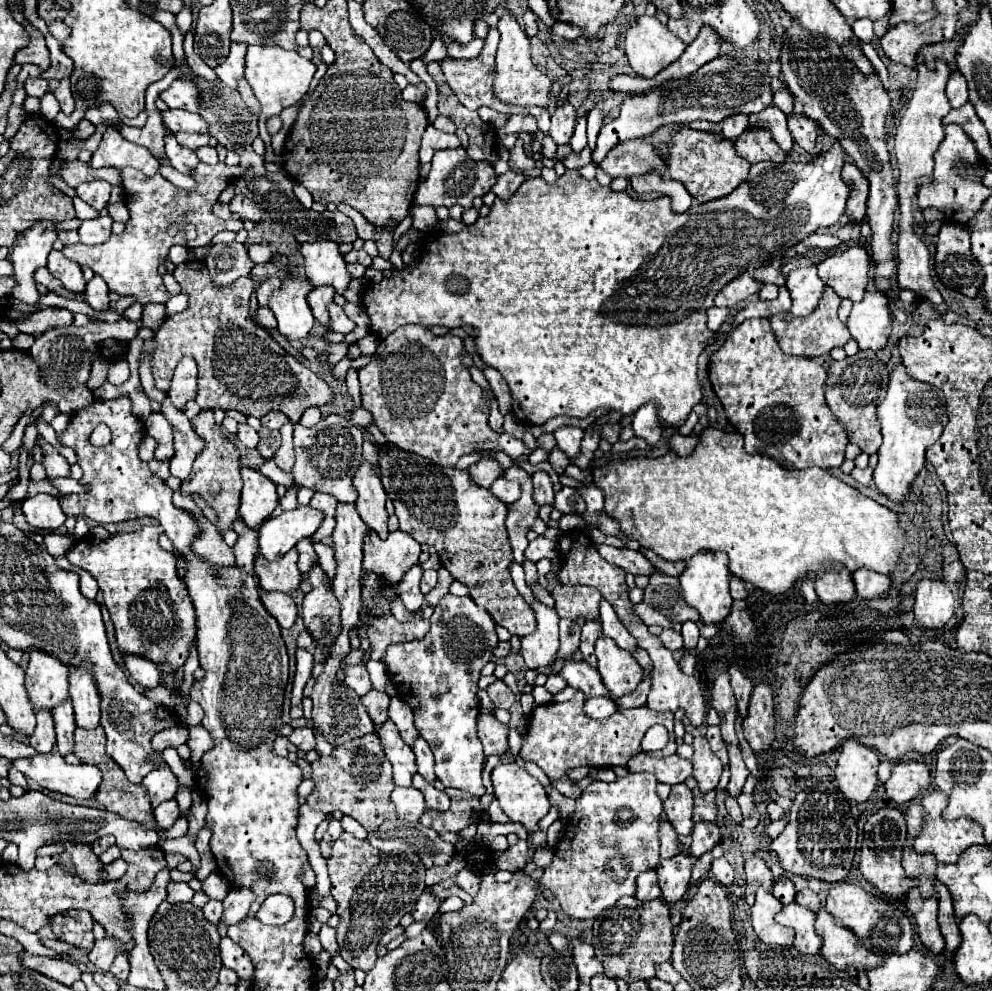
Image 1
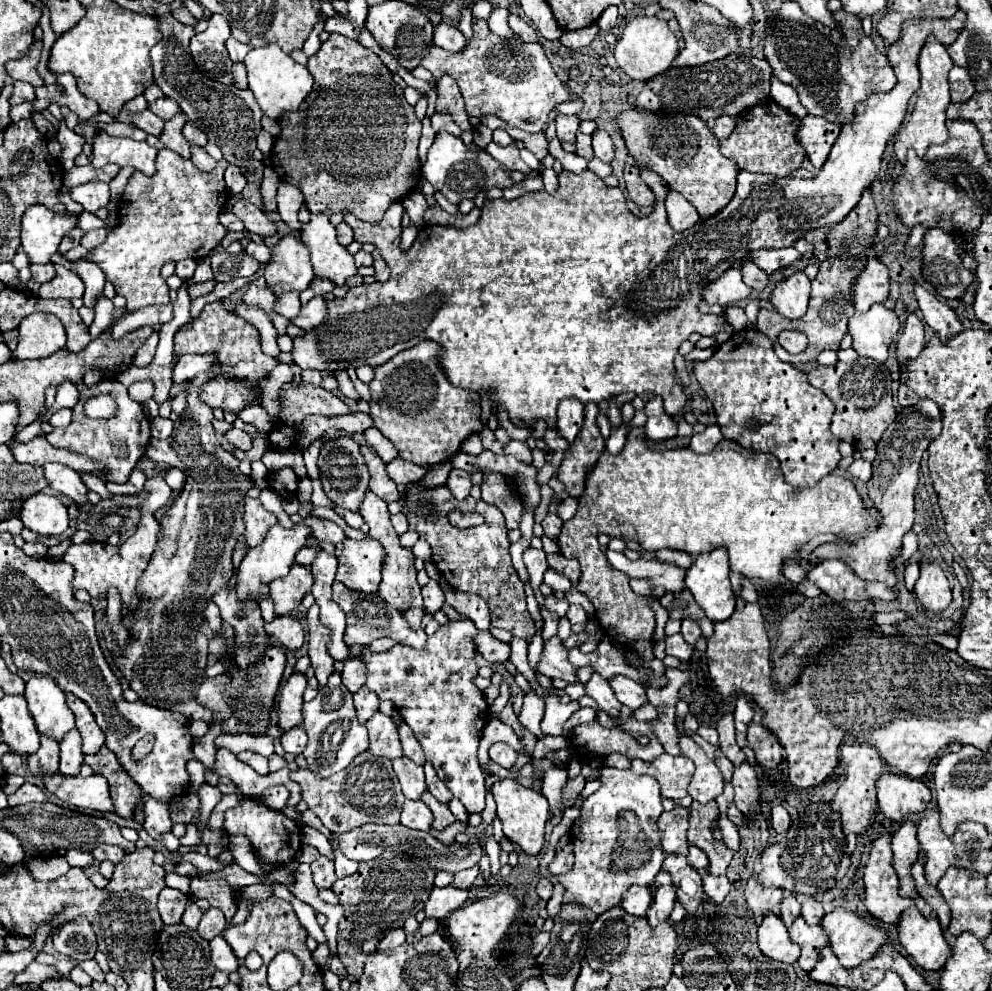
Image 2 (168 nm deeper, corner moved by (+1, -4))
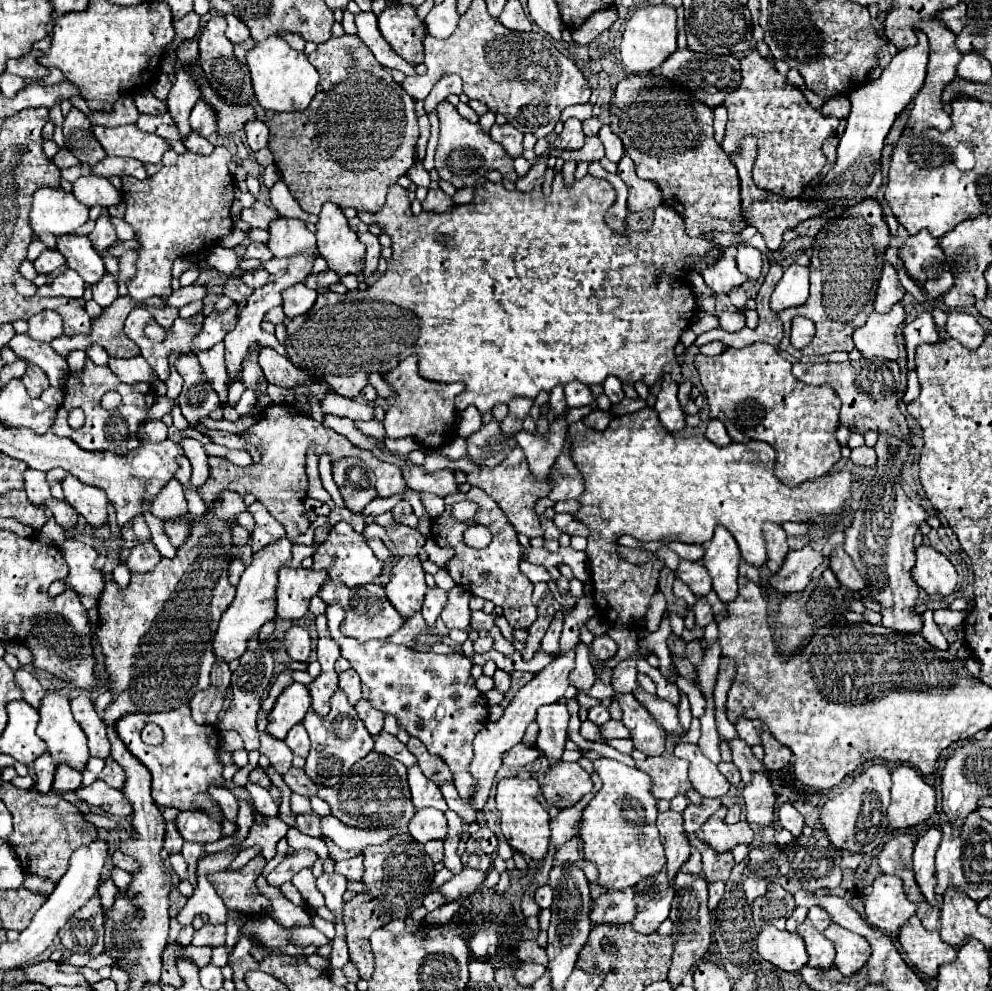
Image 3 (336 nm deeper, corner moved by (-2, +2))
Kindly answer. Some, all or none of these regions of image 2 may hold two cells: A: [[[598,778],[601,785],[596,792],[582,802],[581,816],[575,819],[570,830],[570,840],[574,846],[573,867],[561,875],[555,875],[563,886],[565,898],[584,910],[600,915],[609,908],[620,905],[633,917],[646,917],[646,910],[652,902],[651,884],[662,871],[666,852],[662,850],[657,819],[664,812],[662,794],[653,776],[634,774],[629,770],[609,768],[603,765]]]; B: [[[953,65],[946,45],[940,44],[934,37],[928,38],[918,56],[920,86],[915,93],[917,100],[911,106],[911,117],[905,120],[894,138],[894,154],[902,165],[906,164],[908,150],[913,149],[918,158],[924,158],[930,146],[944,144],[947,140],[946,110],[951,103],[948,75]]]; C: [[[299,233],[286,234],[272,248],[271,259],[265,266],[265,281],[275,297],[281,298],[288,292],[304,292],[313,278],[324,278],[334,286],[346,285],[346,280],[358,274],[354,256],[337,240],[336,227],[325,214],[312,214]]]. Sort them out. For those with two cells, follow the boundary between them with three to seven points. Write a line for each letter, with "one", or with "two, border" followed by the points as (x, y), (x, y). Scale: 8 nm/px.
A: two, border (649, 886), (631, 885), (622, 894), (619, 904)
B: one
C: two, border (299, 232), (302, 244), (308, 250), (311, 268), (316, 277)

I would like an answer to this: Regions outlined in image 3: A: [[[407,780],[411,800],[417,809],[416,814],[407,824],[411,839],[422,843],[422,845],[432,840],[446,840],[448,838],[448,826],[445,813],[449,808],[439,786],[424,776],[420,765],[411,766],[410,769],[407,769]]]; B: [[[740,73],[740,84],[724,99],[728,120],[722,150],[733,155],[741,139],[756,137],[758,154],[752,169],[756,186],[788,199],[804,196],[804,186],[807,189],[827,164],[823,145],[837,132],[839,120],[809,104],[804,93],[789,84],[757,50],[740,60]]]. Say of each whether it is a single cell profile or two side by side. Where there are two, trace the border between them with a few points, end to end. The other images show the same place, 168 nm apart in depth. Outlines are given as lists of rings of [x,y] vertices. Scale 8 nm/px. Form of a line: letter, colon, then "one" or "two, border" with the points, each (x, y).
A: two, border (417, 809), (431, 806), (444, 813)
B: one

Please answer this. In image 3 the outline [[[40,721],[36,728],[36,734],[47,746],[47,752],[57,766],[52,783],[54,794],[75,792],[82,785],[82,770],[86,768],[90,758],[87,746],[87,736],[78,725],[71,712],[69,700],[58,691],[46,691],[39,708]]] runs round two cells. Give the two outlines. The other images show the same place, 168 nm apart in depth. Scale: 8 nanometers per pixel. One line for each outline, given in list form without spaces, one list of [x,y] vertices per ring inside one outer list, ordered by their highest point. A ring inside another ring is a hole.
[[[46,691],[39,708],[40,721],[36,734],[47,746],[55,766],[66,764],[75,770],[84,770],[90,758],[87,736],[78,725],[71,712],[69,700],[58,691]]]
[[[66,764],[57,766],[52,783],[52,792],[54,794],[64,794],[68,792],[75,792],[76,789],[81,788],[82,785],[82,771],[70,768]]]

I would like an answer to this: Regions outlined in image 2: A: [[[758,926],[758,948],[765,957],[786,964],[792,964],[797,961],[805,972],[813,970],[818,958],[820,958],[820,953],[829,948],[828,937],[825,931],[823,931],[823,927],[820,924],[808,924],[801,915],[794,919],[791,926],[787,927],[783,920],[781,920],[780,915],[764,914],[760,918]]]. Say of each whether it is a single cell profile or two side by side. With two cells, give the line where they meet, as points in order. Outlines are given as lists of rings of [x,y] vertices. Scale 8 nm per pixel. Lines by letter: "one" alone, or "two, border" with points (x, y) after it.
A: two, border (788, 927), (788, 937), (799, 947), (799, 955), (795, 960)

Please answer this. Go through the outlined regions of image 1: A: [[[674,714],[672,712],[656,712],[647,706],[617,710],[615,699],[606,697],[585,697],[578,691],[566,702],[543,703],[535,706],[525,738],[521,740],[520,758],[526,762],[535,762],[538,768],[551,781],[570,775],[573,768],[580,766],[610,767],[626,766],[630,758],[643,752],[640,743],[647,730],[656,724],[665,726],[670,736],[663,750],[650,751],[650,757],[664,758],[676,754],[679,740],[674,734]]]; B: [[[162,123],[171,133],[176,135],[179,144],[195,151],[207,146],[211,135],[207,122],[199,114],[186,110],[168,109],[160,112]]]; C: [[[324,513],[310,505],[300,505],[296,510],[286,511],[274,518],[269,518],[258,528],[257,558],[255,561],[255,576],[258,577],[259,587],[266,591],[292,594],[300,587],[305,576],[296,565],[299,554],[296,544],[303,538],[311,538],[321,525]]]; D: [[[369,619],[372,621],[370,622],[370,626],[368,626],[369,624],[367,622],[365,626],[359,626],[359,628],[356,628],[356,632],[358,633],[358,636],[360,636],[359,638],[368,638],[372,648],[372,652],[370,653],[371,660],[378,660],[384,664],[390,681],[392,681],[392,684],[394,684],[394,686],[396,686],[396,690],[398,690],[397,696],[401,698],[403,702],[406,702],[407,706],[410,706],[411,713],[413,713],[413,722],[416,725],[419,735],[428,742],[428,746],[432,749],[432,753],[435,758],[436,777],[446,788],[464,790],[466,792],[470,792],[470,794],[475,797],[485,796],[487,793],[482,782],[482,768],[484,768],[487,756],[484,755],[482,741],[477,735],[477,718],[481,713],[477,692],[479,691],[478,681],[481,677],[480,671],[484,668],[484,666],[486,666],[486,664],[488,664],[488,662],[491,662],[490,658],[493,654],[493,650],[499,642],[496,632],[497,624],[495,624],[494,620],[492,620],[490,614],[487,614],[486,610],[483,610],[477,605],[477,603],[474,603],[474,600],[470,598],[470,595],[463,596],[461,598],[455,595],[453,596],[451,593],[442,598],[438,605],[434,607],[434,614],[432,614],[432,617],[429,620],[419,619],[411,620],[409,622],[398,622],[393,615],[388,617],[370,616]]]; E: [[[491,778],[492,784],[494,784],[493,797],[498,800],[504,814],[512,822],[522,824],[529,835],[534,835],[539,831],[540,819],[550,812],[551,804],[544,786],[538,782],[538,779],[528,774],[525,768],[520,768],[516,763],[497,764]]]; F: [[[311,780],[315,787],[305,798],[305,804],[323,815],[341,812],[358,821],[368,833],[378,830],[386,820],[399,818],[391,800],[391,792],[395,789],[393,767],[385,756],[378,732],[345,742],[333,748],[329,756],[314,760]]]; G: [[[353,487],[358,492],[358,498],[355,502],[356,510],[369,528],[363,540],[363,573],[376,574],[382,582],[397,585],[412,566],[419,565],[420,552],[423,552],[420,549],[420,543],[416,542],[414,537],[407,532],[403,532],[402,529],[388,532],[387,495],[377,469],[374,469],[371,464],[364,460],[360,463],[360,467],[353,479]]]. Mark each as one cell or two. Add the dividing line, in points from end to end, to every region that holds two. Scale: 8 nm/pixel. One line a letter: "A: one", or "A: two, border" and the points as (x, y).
A: two, border (587, 697), (582, 707), (587, 716), (593, 719), (602, 719), (617, 712)
B: two, border (175, 134), (181, 130), (208, 134)
C: two, border (293, 549), (290, 549), (282, 557), (274, 561), (268, 561), (262, 556), (258, 556)
D: two, border (429, 620), (429, 628), (420, 639), (391, 643), (386, 648), (381, 660)
E: one
F: one
G: two, border (369, 529), (372, 529), (381, 538), (385, 538), (389, 532)

